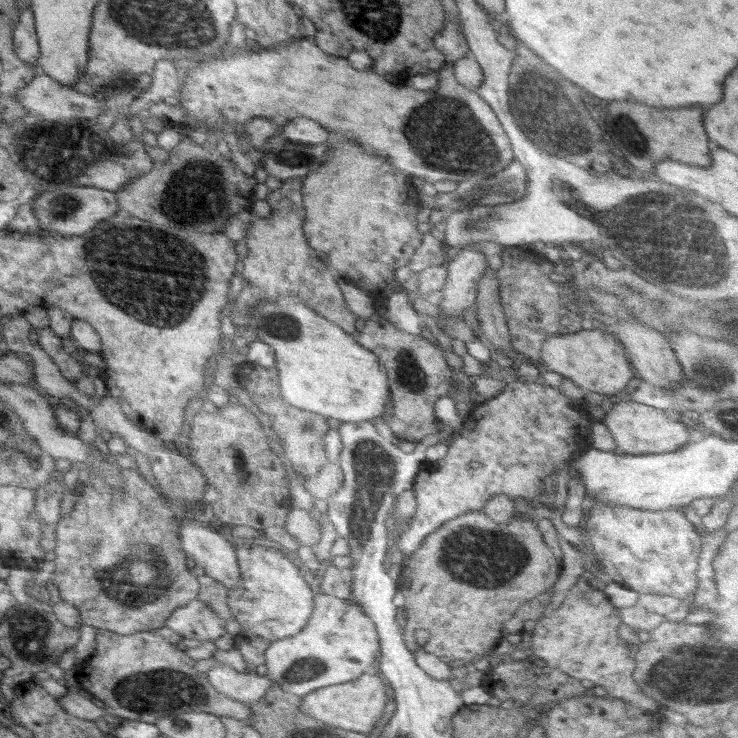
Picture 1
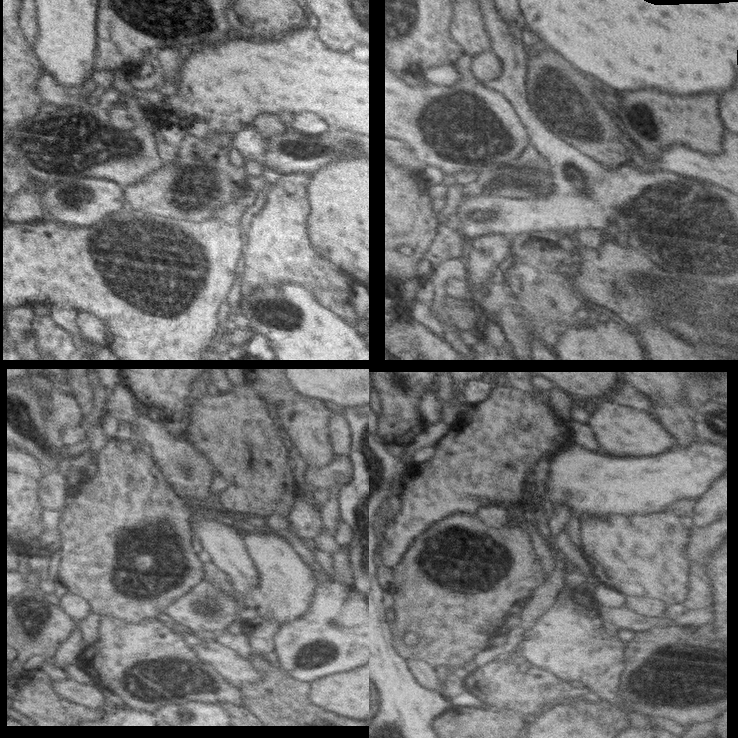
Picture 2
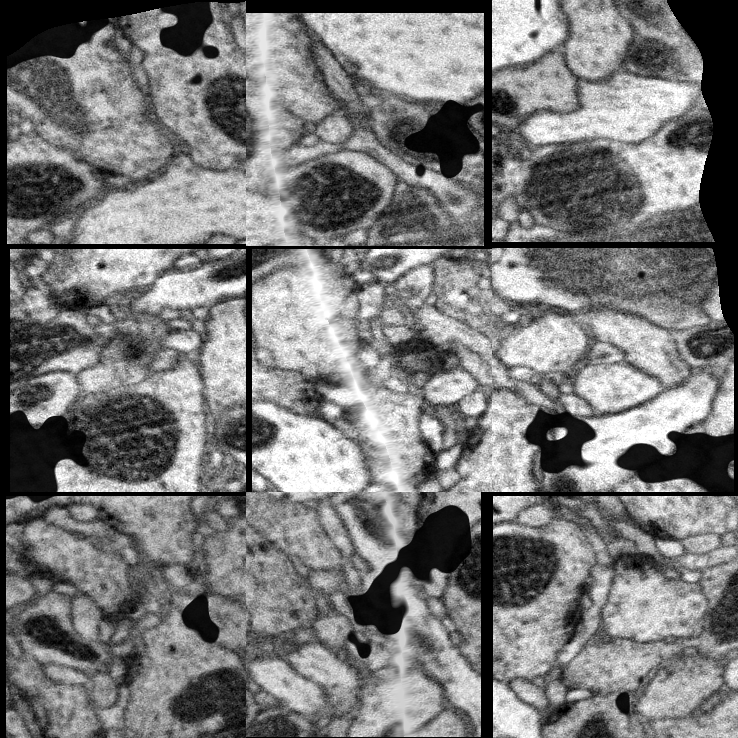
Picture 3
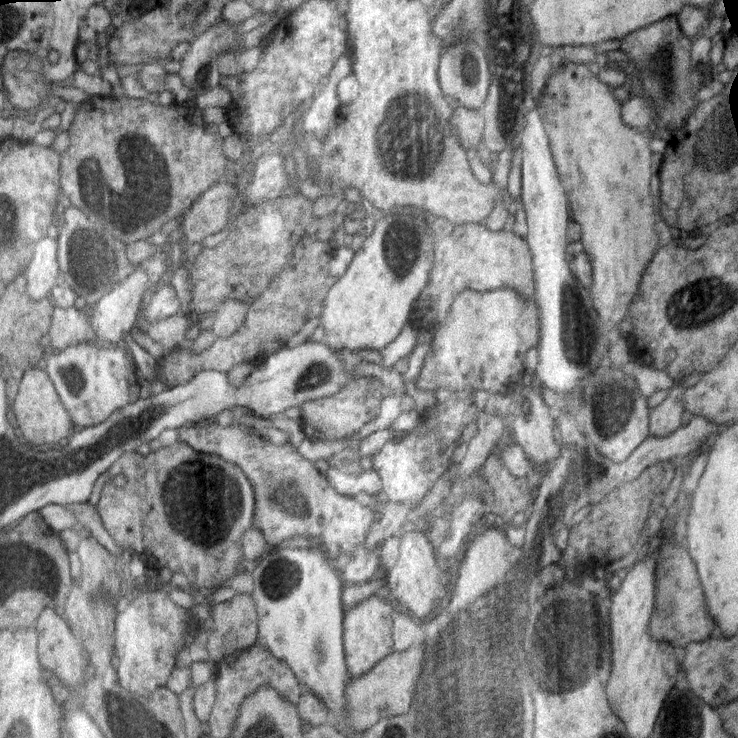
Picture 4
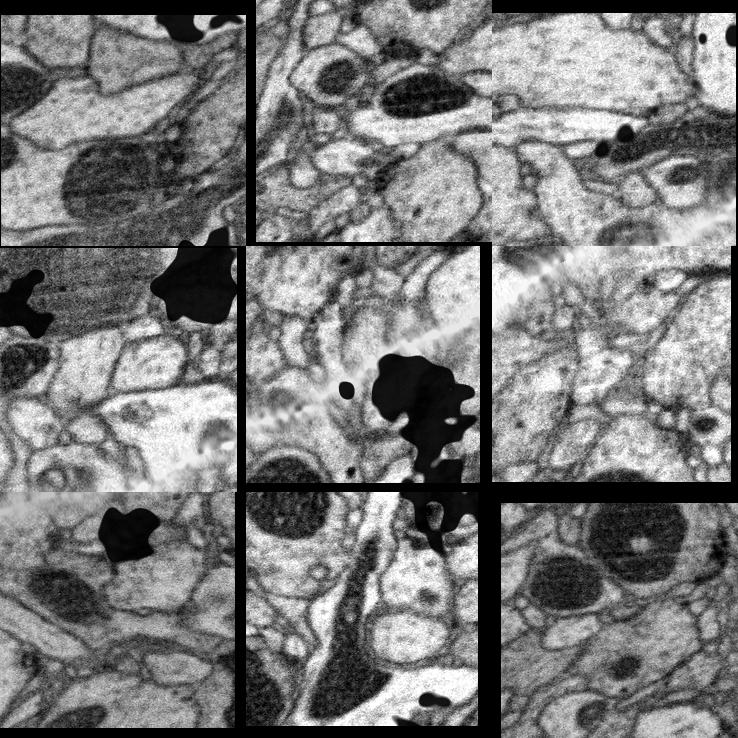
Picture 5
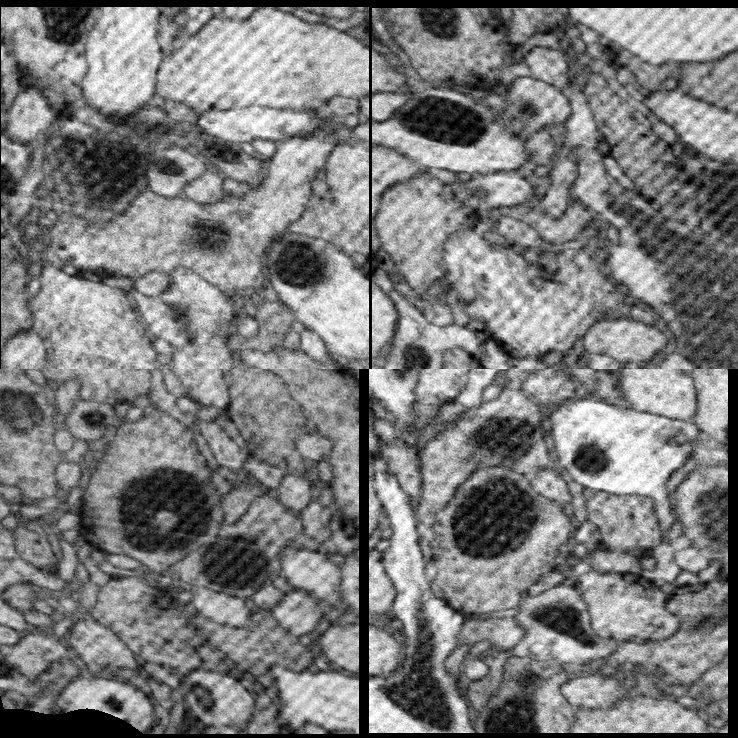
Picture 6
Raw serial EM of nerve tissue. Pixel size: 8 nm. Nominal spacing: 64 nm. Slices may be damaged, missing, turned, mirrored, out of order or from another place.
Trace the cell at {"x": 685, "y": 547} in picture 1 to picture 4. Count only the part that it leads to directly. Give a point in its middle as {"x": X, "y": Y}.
{"x": 239, "y": 675}

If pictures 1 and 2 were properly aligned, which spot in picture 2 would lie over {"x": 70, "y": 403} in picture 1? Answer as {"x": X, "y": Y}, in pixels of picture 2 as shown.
{"x": 77, "y": 391}

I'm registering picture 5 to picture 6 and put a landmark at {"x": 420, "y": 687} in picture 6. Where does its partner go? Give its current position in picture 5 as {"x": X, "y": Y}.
{"x": 350, "y": 673}

